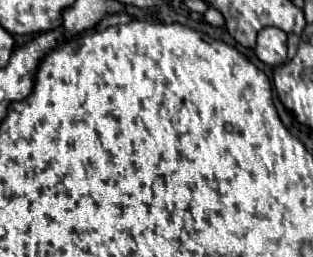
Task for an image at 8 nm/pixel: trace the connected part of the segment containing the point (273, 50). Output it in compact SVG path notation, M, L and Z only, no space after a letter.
M265 27L257 33L255 55L267 67L277 67L287 59L287 33L279 27Z

